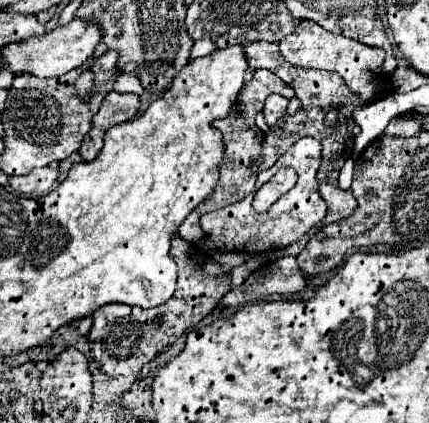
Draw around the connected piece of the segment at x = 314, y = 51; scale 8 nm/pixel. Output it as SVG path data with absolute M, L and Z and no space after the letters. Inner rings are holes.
M301 20L297 26L299 28L295 28L293 34L285 36L279 42L281 56L289 64L301 66L301 68L321 68L321 70L337 72L345 80L349 90L353 94L361 96L363 104L383 98L383 92L379 92L379 88L377 88L381 82L385 84L385 80L387 80L385 76L377 76L383 72L383 60L385 60L385 52L381 48L373 48L363 42L345 38L343 34L331 34L311 20Z

